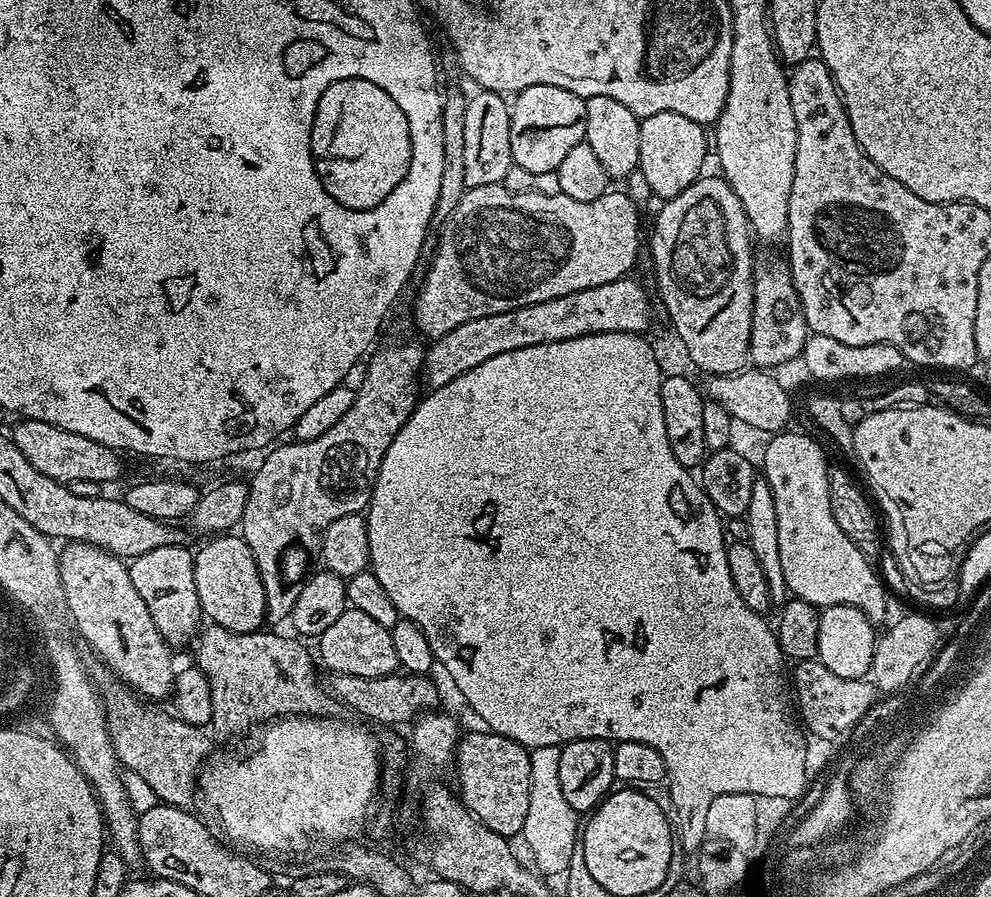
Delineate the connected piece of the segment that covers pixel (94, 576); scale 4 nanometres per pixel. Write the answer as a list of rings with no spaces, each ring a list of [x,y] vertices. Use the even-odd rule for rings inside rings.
[[[68,542],[59,549],[60,557],[60,590],[63,607],[68,607],[80,636],[97,652],[99,663],[122,684],[127,684],[137,696],[159,702],[172,691],[174,667],[170,646],[162,638],[158,626],[154,626],[154,618],[150,618],[150,610],[146,610],[146,602],[138,590],[134,590],[134,582],[130,582],[128,564],[121,557],[96,548],[93,544],[77,544]]]

